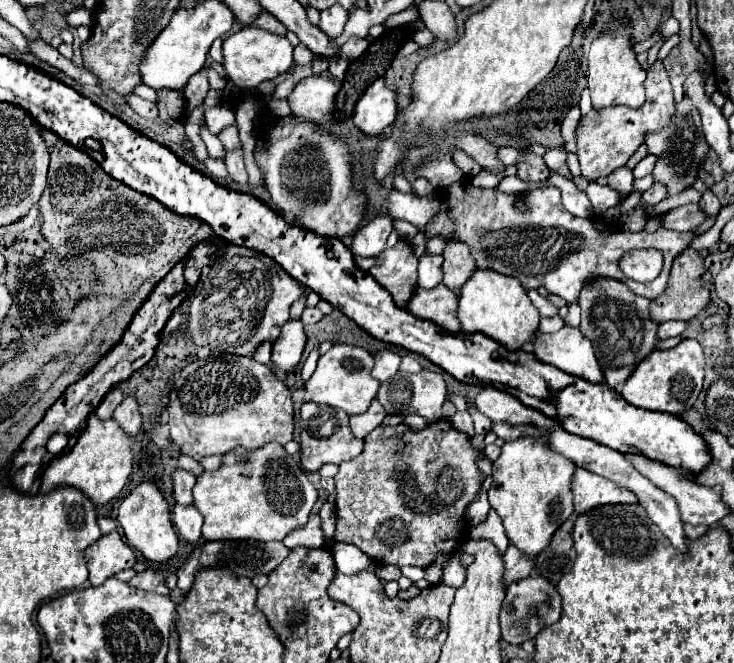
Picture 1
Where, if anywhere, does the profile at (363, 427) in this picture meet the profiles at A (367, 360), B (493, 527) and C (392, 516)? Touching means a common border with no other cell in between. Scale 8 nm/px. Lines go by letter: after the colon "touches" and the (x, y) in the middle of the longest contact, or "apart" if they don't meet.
A: touches (364, 411)
B: apart
C: touches (371, 431)

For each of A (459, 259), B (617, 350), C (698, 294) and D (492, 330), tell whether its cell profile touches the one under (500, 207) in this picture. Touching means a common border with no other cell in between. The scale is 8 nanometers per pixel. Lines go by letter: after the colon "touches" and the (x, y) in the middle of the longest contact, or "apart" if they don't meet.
A: touches (468, 248)
B: touches (596, 278)
C: touches (668, 274)
D: touches (505, 275)

